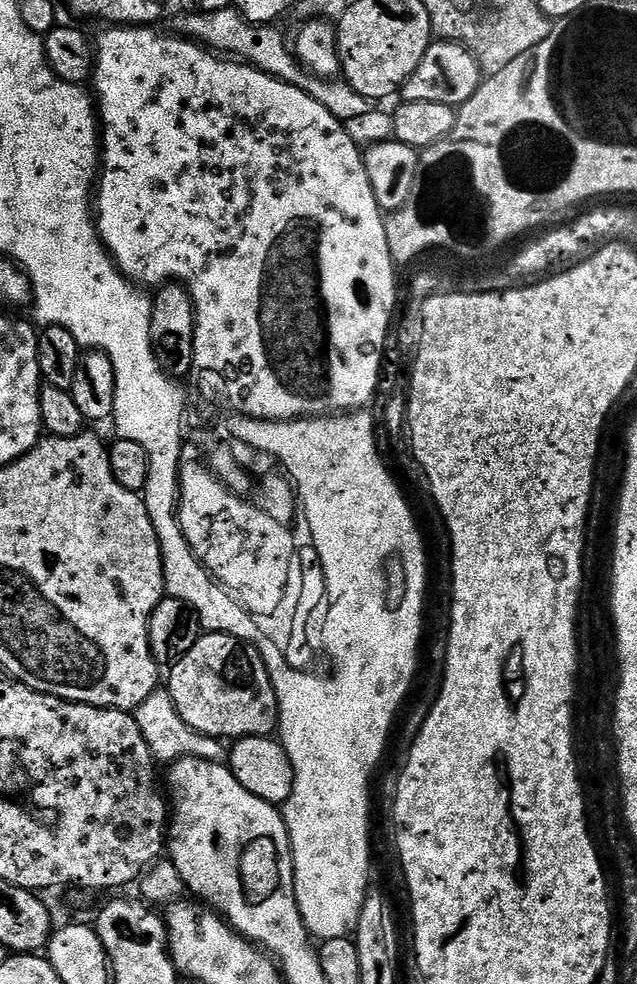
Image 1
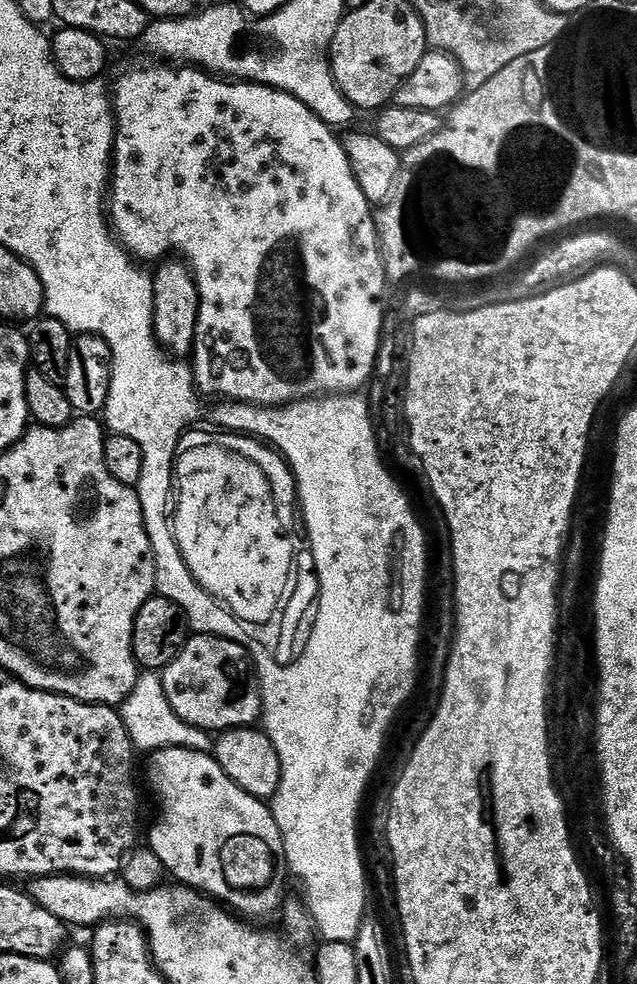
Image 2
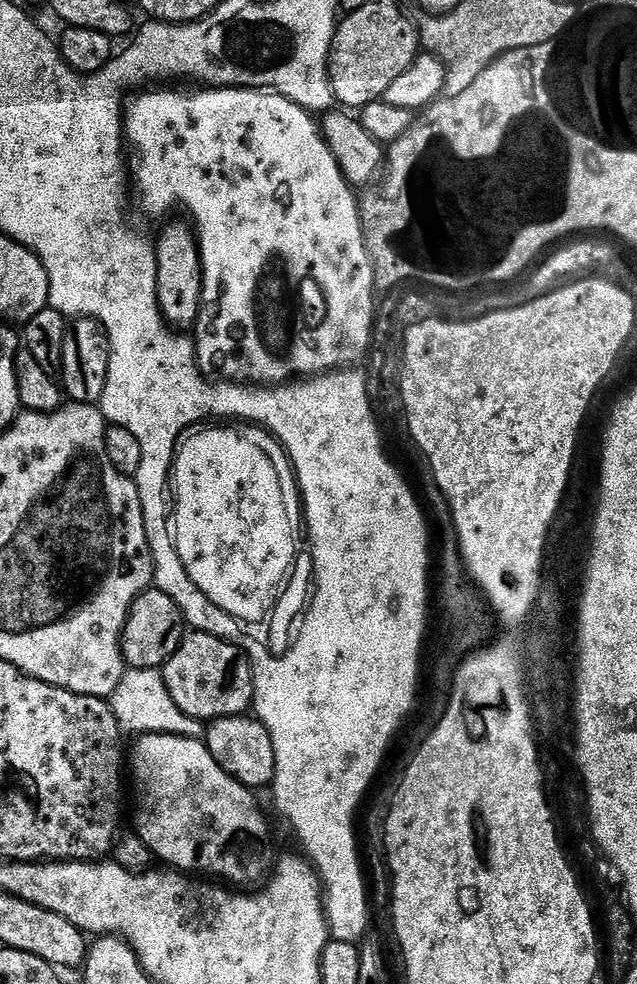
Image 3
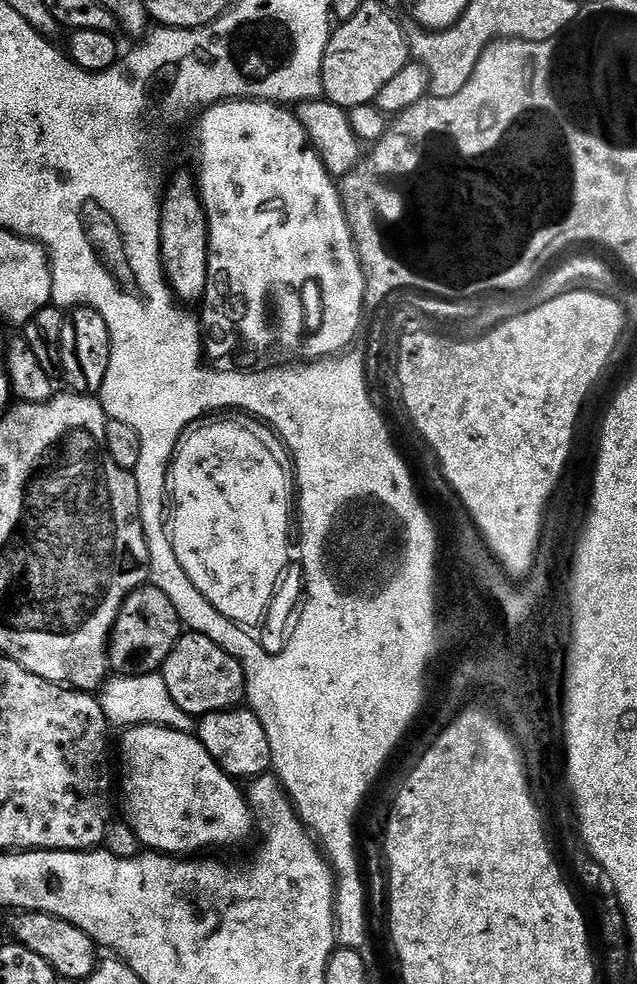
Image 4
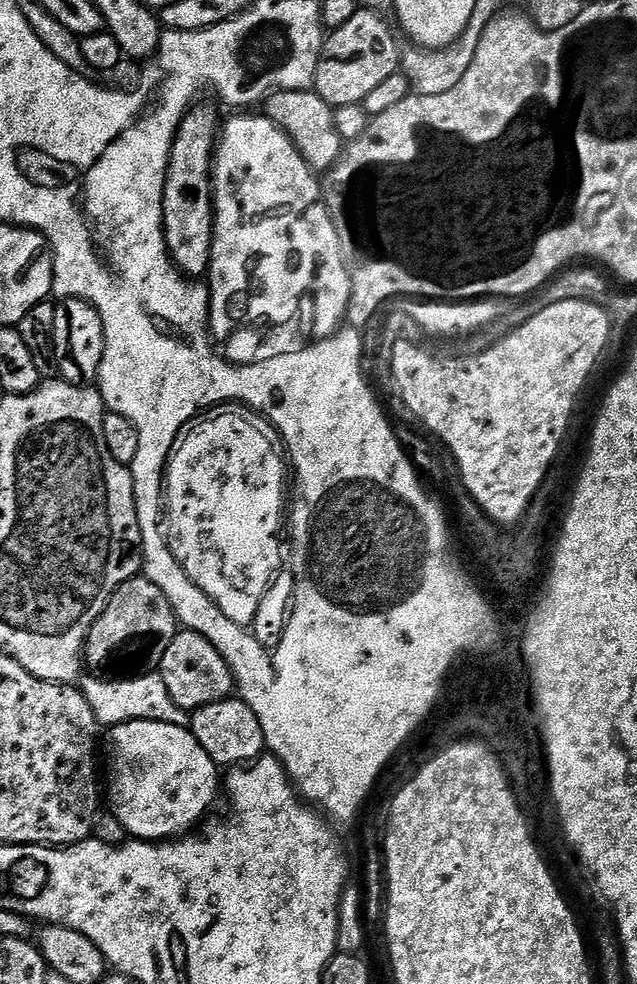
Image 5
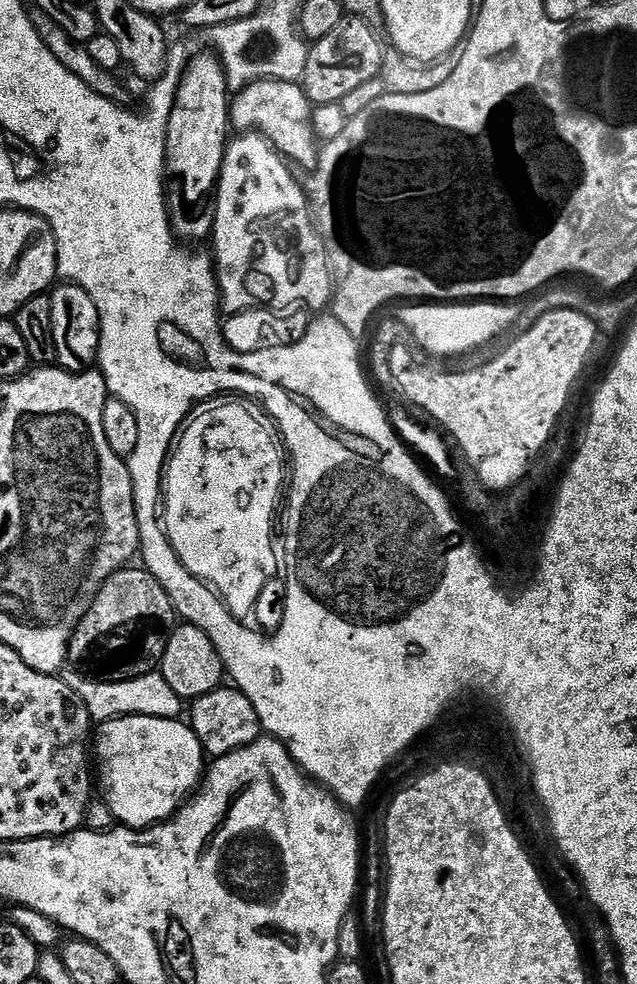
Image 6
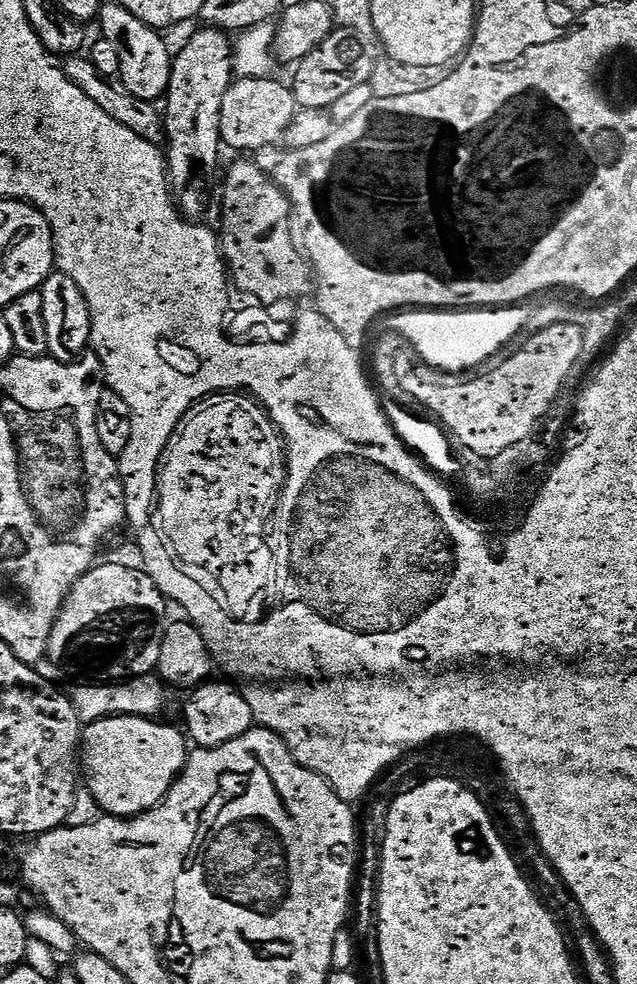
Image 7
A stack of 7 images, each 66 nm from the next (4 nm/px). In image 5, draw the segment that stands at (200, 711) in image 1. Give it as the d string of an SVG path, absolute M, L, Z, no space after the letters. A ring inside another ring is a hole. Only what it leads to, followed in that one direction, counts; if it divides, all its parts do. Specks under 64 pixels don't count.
M180 630L176 633L160 662L158 674L162 682L166 682L170 698L174 698L174 702L178 702L178 706L186 710L195 710L229 699L234 692L234 673L226 658L222 658L222 654L218 654L218 650L214 650L214 646L210 646L210 642L206 642L206 638L202 638L202 634L197 632Z

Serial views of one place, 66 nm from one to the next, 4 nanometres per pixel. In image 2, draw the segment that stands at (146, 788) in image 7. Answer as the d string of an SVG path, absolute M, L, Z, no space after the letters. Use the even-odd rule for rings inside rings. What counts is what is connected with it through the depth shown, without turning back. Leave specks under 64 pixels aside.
M160 748L157 752L151 753L148 760L148 784L152 787L152 792L156 795L156 800L160 803L160 817L152 824L152 829L147 829L147 847L162 860L167 875L173 881L186 885L187 888L195 888L197 892L203 892L212 897L217 902L223 902L233 913L244 918L256 918L252 916L272 916L281 911L285 903L284 883L290 880L288 871L288 859L284 853L284 843L282 842L282 830L278 828L278 822L274 820L271 807L265 801L259 800L256 796L246 794L234 781L222 770L222 766L216 761L215 755L199 752L193 748Z

